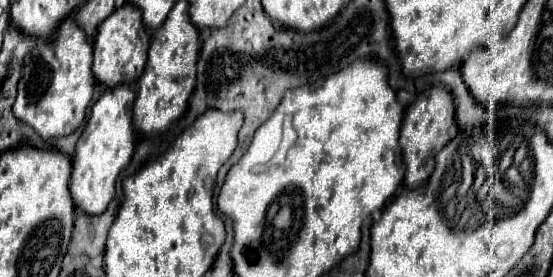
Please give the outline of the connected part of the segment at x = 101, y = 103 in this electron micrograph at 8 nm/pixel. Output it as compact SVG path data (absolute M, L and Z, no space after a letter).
M127 83L117 85L115 89L107 89L95 101L89 121L77 141L69 191L73 203L77 203L77 207L87 215L99 215L107 209L109 201L115 195L115 181L133 157L135 149L135 131L131 129L133 103L135 103L135 91Z

